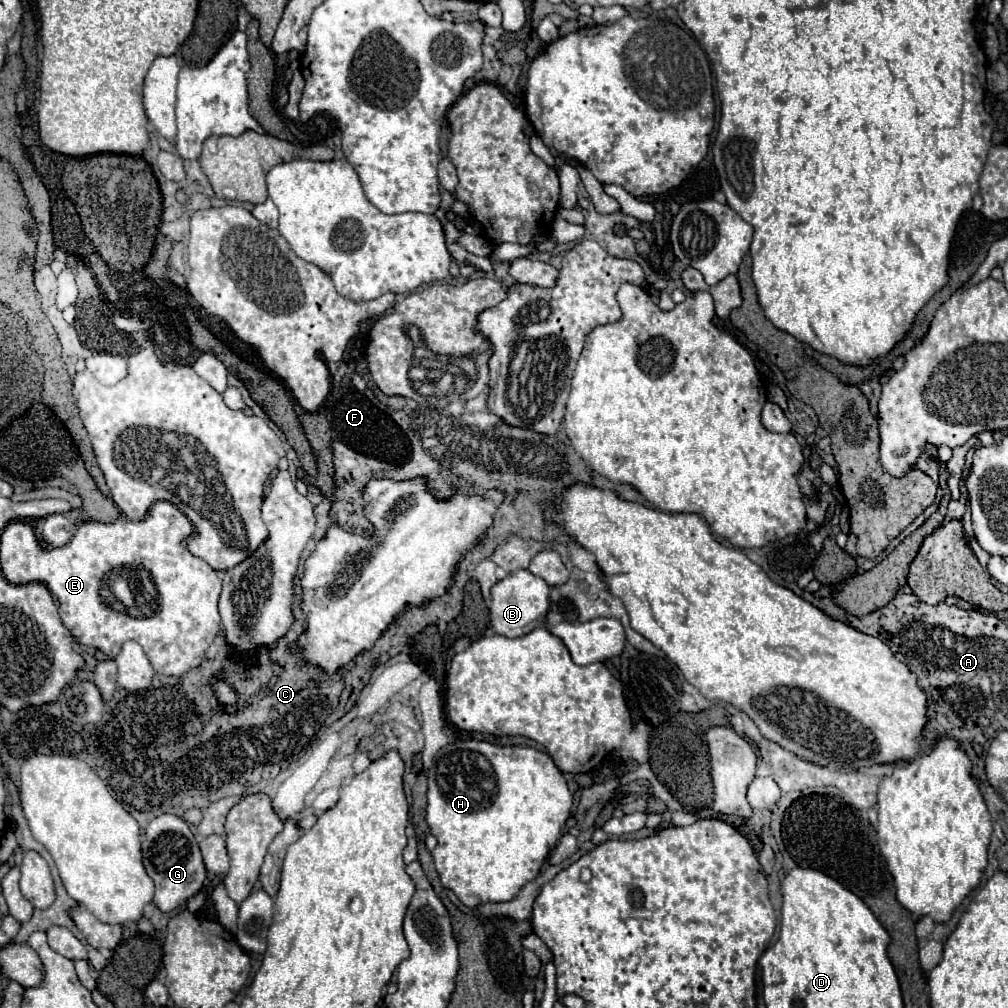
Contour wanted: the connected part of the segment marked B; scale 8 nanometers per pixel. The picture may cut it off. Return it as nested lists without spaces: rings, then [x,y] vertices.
[[[525,568],[511,572],[491,588],[489,618],[495,634],[507,636],[507,638],[525,636],[527,632],[543,624],[547,610],[549,610],[549,584]]]

